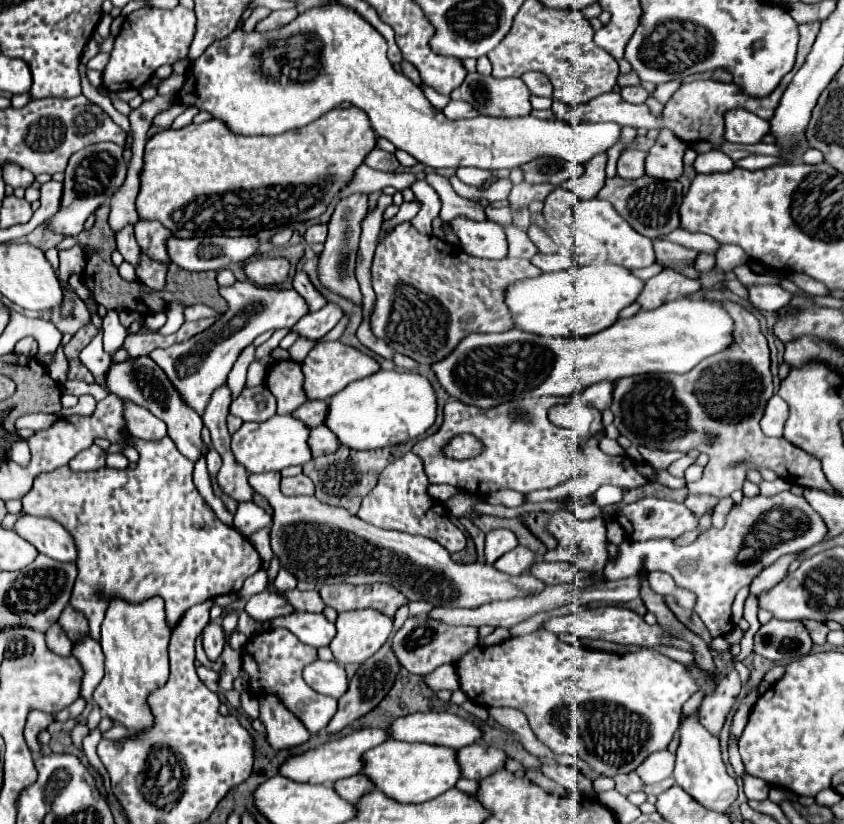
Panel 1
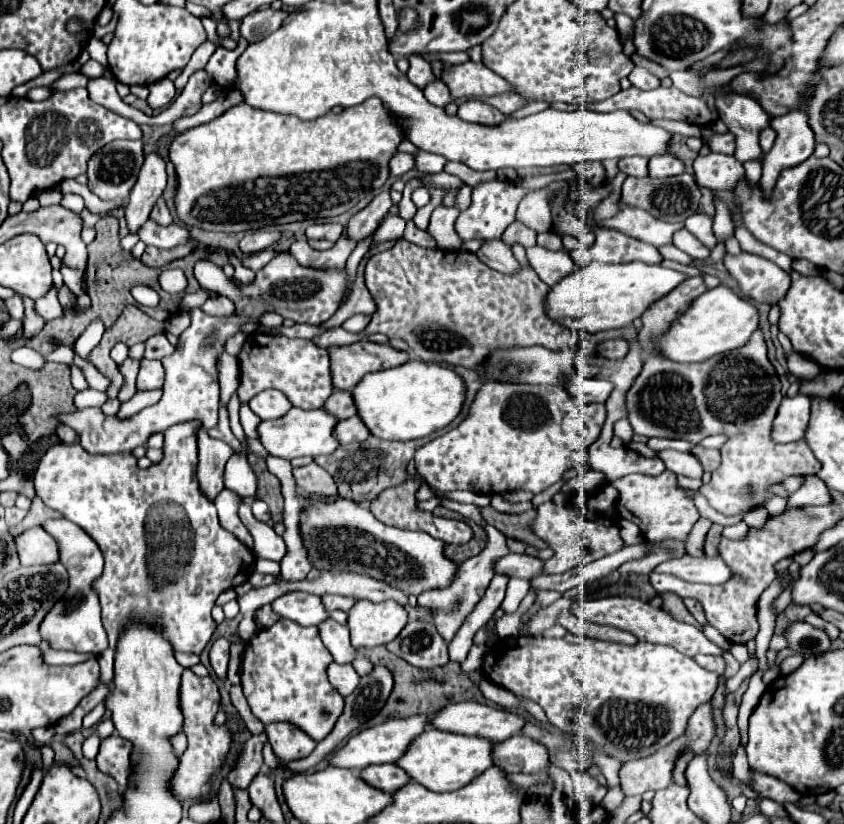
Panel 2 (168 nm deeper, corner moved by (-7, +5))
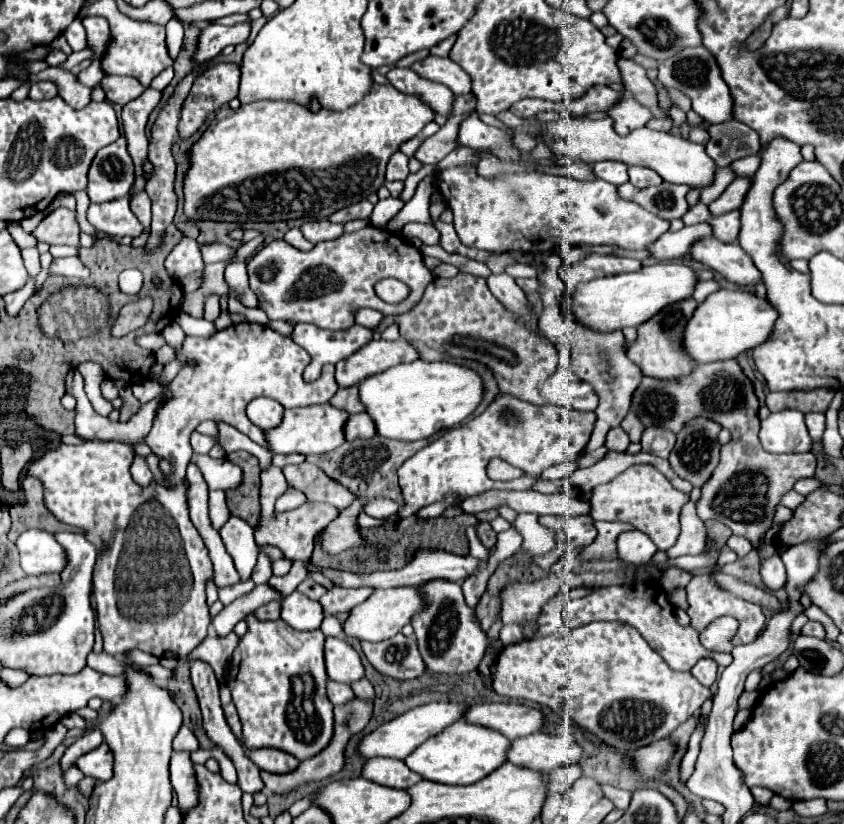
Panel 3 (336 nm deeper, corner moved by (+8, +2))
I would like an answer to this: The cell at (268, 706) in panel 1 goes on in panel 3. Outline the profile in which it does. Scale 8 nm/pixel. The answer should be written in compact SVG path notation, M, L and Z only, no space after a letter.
M262 748L262 750L250 750L248 756L252 758L252 762L266 772L272 774L288 774L292 770L298 768L298 760L290 754L284 754L280 750L272 750L272 748Z

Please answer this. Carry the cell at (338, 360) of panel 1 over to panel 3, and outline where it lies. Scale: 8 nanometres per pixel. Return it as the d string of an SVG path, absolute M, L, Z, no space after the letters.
M404 338L394 342L372 340L364 348L360 348L354 356L336 364L336 382L340 388L354 386L396 364L414 360L418 360L418 354L412 348L412 344L408 344Z

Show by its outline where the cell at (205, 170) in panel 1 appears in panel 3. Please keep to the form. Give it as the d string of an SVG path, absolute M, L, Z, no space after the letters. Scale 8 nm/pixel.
M372 84L366 98L362 98L358 104L354 104L346 110L340 110L340 112L320 108L314 114L310 108L304 108L302 104L292 104L292 102L284 102L284 100L256 100L256 104L242 104L238 110L232 110L230 106L222 108L216 112L216 118L210 122L208 130L204 132L200 142L194 144L194 148L190 152L192 168L188 170L186 180L184 180L184 214L190 220L204 218L204 220L222 220L222 222L248 222L248 220L250 222L274 222L274 220L312 216L312 206L314 206L314 218L324 220L330 214L334 214L336 210L346 208L348 204L366 200L370 194L378 192L378 188L386 182L384 174L386 174L386 164L388 164L390 156L394 152L398 152L402 142L418 136L422 132L422 128L434 120L434 116L436 116L436 112L424 100L420 100L418 94L402 94L390 84Z

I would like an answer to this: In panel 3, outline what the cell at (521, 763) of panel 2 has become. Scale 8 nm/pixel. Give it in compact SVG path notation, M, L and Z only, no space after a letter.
M536 732L512 742L508 760L516 766L536 768L550 772L560 766L578 764L582 758L582 748L570 732L566 734L544 734Z

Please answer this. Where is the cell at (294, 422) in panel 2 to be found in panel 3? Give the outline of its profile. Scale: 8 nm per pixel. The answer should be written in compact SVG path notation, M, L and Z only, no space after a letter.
M318 404L318 406L304 406L304 408L292 408L284 412L284 420L278 428L272 428L266 432L268 444L272 446L272 452L276 454L324 454L340 444L344 444L344 424L348 420L348 412L334 408L332 404Z

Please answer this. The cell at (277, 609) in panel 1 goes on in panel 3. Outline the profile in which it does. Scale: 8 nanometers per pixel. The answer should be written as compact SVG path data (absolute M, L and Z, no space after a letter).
M294 592L282 600L282 618L296 630L316 630L322 624L324 608L320 602Z

